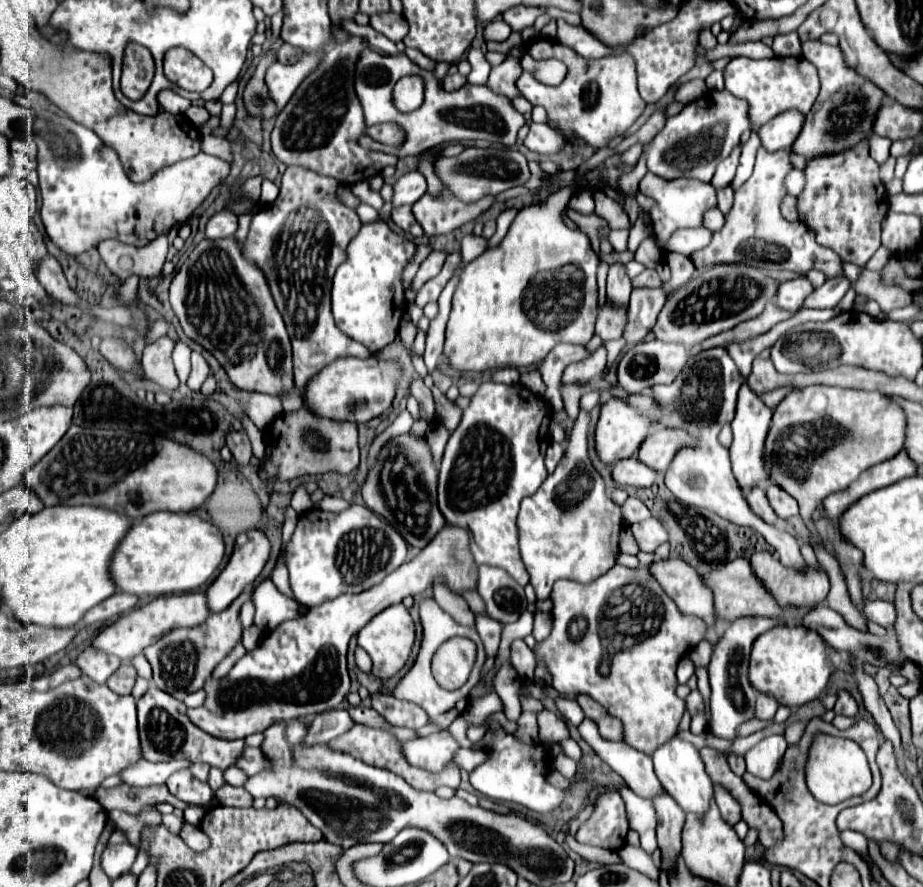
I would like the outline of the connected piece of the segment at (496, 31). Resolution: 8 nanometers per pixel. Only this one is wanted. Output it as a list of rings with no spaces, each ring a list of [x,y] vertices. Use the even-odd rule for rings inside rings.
[[[501,19],[491,21],[485,27],[485,39],[487,41],[505,41],[509,35],[511,35],[511,27],[505,21],[501,21]]]

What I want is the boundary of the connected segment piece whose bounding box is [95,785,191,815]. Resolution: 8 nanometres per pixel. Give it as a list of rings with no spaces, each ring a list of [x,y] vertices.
[[[121,785],[113,789],[97,789],[95,793],[97,801],[107,809],[121,809],[125,813],[139,813],[145,805],[157,805],[157,803],[171,803],[177,809],[187,809],[191,807],[189,803],[179,801],[169,793],[165,785],[153,785],[153,787],[131,787],[131,785]]]

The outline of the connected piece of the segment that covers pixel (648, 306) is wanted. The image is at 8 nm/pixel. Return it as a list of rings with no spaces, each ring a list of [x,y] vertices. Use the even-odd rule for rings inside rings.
[[[663,287],[635,289],[631,293],[629,323],[625,331],[625,341],[629,345],[639,343],[649,335],[649,331],[653,329],[653,323],[657,321],[661,307],[665,305],[665,299],[667,299],[667,293],[663,291]]]

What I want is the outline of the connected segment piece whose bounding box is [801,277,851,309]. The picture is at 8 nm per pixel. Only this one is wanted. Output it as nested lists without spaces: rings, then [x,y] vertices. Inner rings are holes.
[[[847,277],[829,279],[829,281],[825,281],[825,285],[815,289],[805,299],[801,309],[833,309],[843,299],[843,295],[847,293],[849,287],[851,287],[851,283],[847,281]]]

